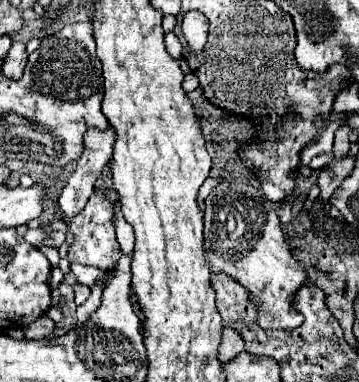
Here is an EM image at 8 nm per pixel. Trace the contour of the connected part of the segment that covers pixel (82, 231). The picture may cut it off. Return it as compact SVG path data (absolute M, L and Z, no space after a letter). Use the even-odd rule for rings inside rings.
M95 194L89 198L89 202L85 204L83 212L77 214L75 218L65 218L57 200L51 202L55 208L55 216L59 220L63 220L69 226L69 232L73 234L73 242L69 246L69 262L77 262L77 264L87 264L87 266L95 266L95 268L103 268L103 270L111 270L119 258L121 258L121 248L117 244L115 238L115 230L111 224L113 218L113 208L111 208L111 200L107 200L103 194Z

